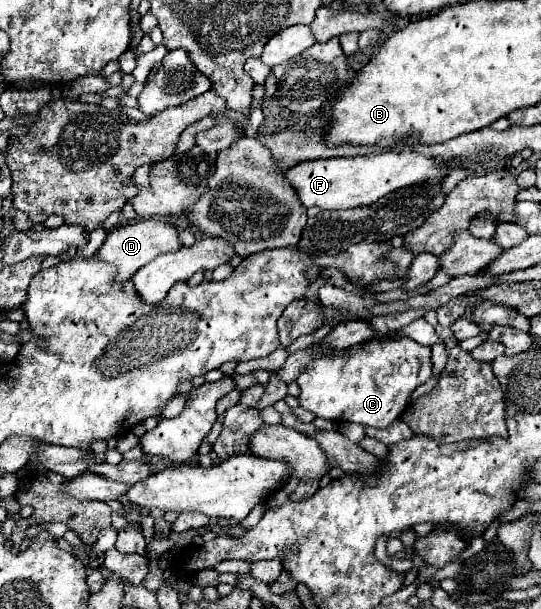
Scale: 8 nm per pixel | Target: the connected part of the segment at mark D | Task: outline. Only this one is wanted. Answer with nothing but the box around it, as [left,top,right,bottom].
[96,220,178,282]

